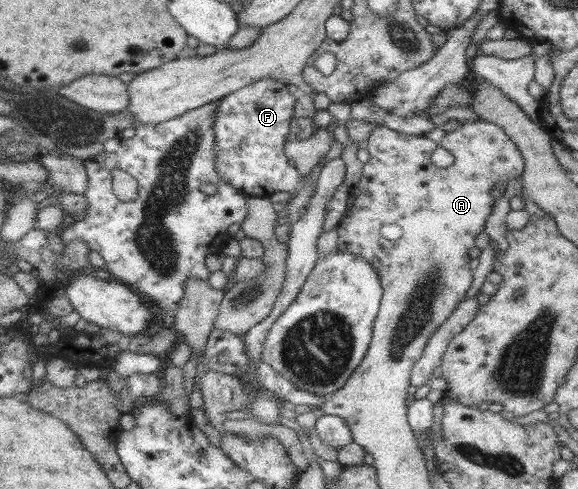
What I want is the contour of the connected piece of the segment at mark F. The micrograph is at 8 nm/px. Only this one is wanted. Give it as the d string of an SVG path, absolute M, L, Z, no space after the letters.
M269 78L263 79L224 97L218 109L218 119L215 121L215 131L218 135L218 168L224 180L231 182L244 194L270 198L277 191L287 191L296 195L303 191L308 184L304 175L295 165L291 165L285 145L291 135L291 121L296 119L297 99L300 93L291 93L289 84L284 81Z

